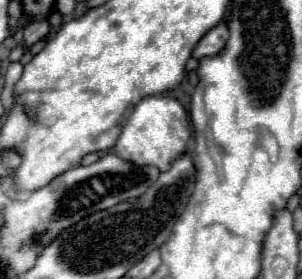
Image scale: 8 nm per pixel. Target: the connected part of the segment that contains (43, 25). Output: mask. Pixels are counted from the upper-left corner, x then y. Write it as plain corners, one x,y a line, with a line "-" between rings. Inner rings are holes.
43,18
43,20
31,20
31,22
23,28
25,44
27,44
27,46
33,46
35,42
43,40
43,38
47,36
47,32
49,32
49,22
47,22
47,18

